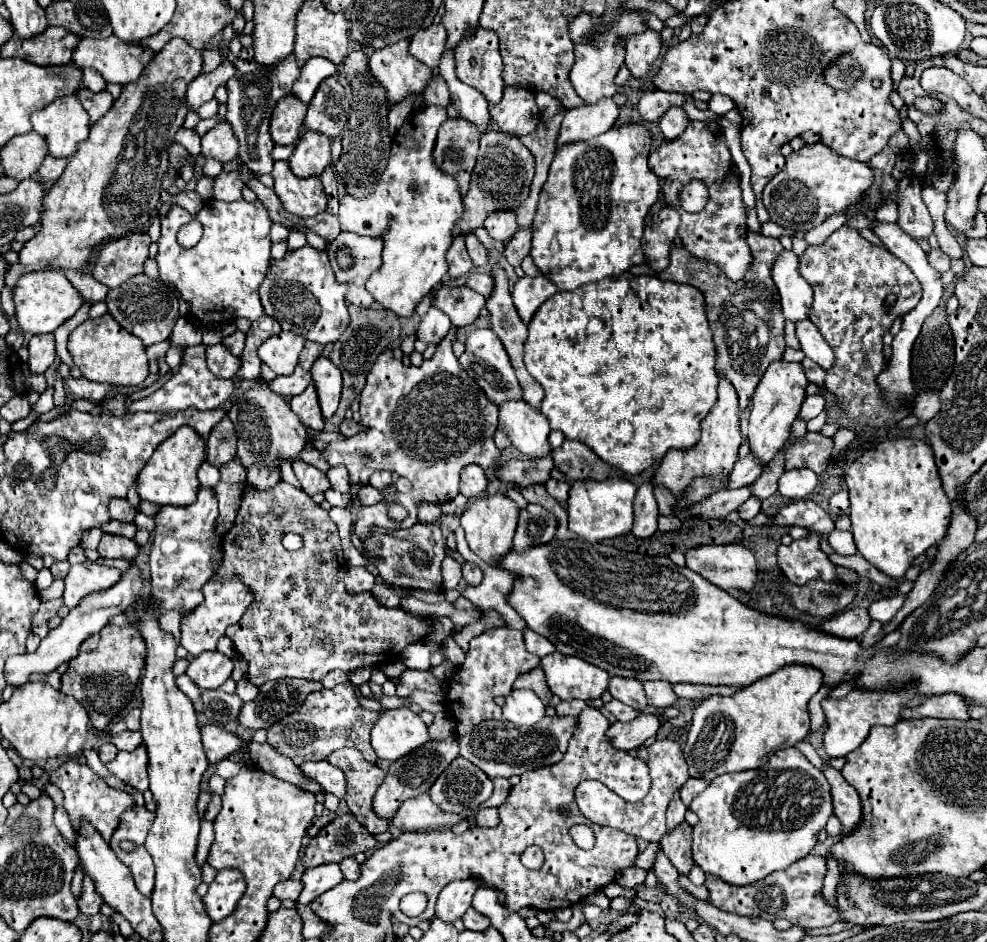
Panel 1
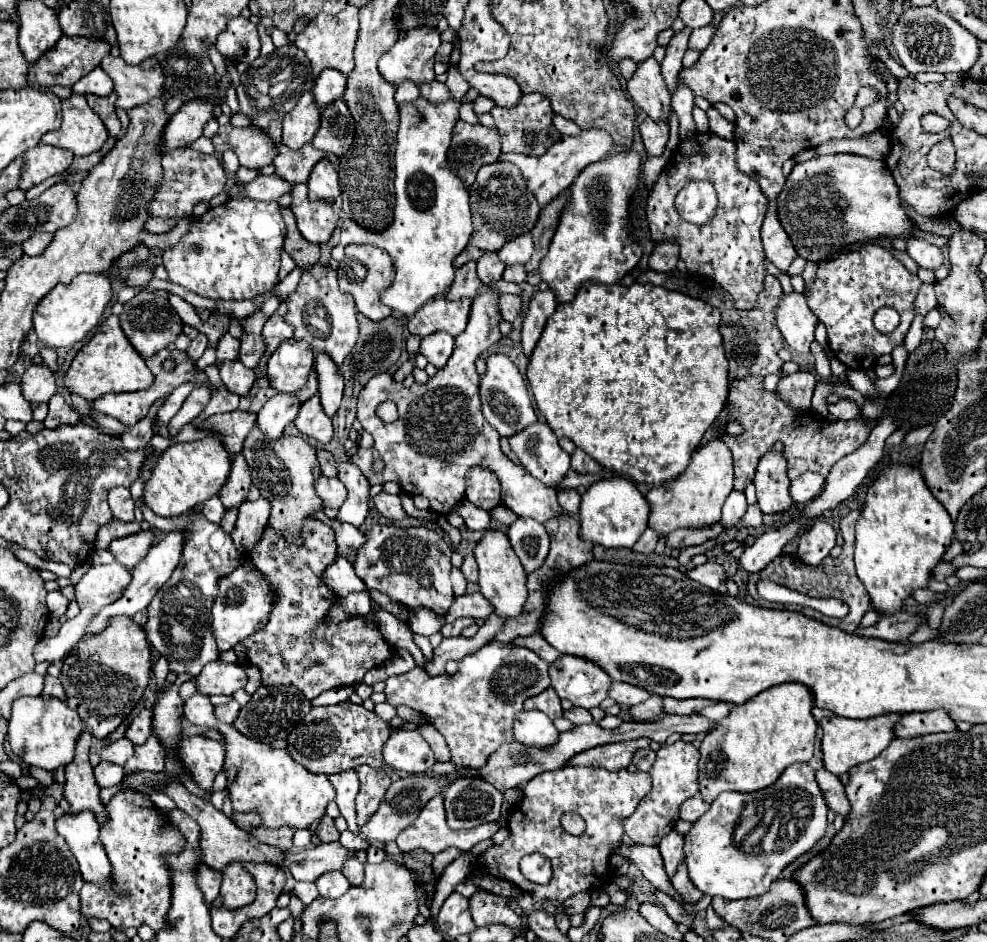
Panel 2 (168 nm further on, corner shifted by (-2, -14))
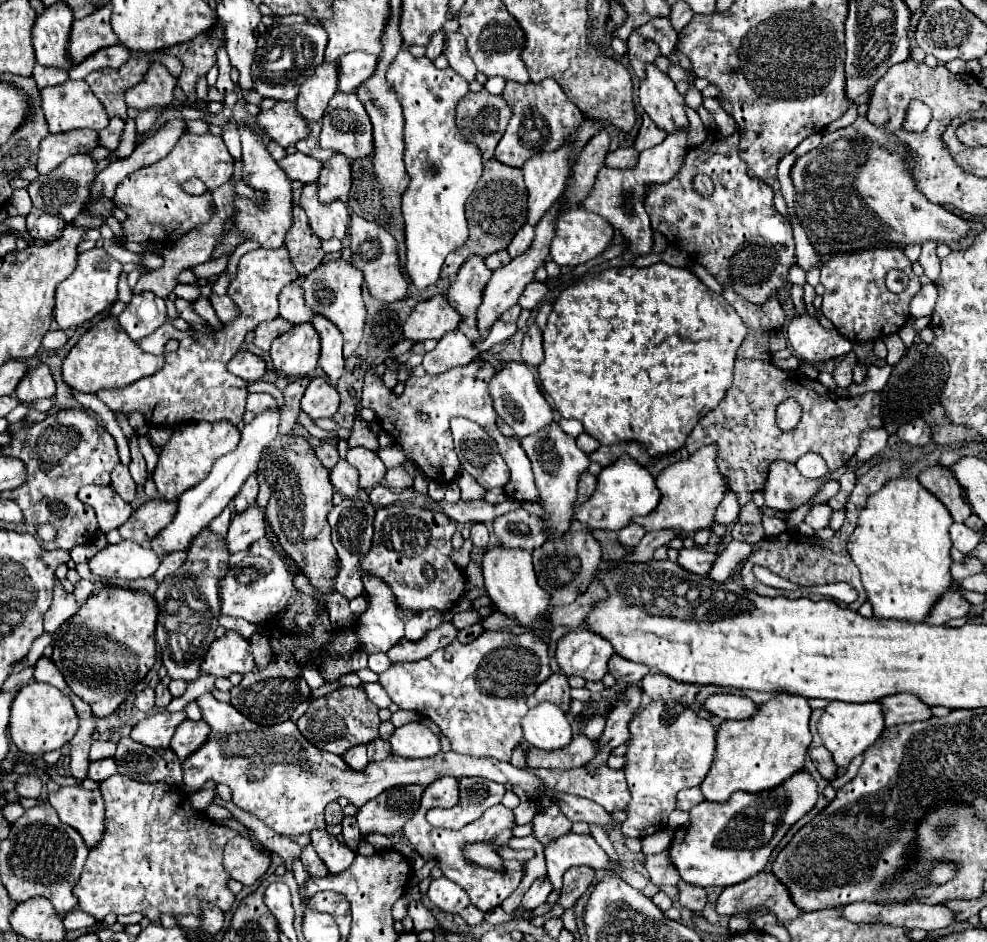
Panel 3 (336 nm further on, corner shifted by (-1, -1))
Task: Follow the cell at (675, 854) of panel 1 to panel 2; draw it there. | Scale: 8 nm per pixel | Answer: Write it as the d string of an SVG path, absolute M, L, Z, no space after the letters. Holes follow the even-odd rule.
M686 861L678 865L674 877L672 877L672 883L674 883L674 889L686 899L686 903L694 903L702 897L702 891L694 889L694 883L690 883L688 875L686 875Z

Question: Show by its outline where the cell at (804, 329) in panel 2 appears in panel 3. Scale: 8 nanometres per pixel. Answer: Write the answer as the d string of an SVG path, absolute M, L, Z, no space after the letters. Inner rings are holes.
M809 314L791 320L787 328L787 338L795 354L805 360L807 366L817 366L819 362L845 356L853 348L853 342L841 336L839 330L825 330Z

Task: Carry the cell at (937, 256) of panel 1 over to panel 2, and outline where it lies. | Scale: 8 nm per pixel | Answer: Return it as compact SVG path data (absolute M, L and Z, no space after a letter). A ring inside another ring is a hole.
M922 283L918 297L916 297L916 313L926 315L930 309L936 307L936 293L934 293L934 283Z

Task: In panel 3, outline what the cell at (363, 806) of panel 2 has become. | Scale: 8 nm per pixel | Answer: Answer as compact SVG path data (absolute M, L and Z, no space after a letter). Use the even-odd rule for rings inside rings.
M373 740L367 744L367 752L369 752L369 760L385 760L391 754L391 746L387 740Z

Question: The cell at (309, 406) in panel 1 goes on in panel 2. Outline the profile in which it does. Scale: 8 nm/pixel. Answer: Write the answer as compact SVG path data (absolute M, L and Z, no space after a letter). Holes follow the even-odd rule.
M314 395L306 403L302 403L302 407L294 419L294 425L298 427L298 431L302 435L312 437L322 445L332 439L332 419L322 411L318 395Z

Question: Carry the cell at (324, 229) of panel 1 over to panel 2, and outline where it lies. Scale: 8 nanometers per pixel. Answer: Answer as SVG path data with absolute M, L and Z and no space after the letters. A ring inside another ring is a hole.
M282 209L282 217L286 223L286 239L284 239L284 249L296 259L300 269L310 269L314 265L314 261L318 261L318 253L320 247L316 243L310 243L306 239L302 239L296 223L294 223L294 215L290 209Z

